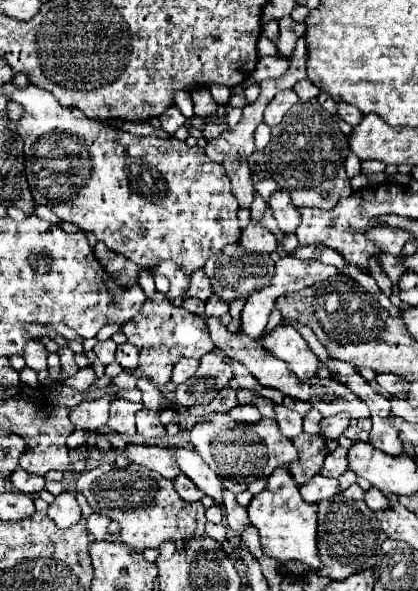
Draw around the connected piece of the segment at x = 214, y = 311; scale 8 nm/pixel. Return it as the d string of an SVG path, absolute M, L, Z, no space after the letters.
M212 294L205 302L204 319L206 320L209 317L217 318L224 325L227 325L232 319L229 313L229 306L216 294Z

